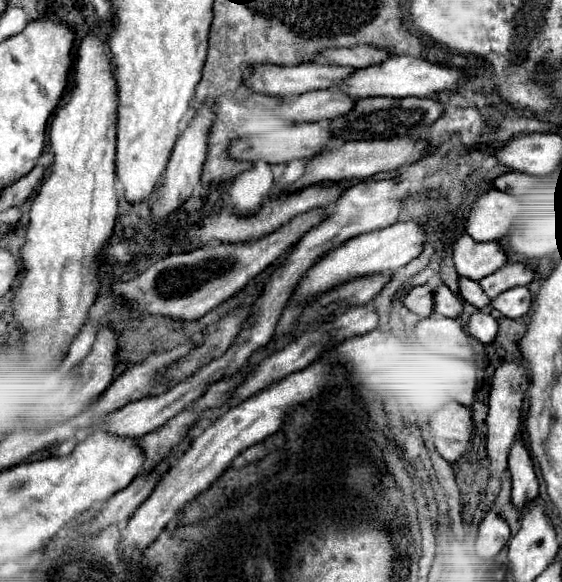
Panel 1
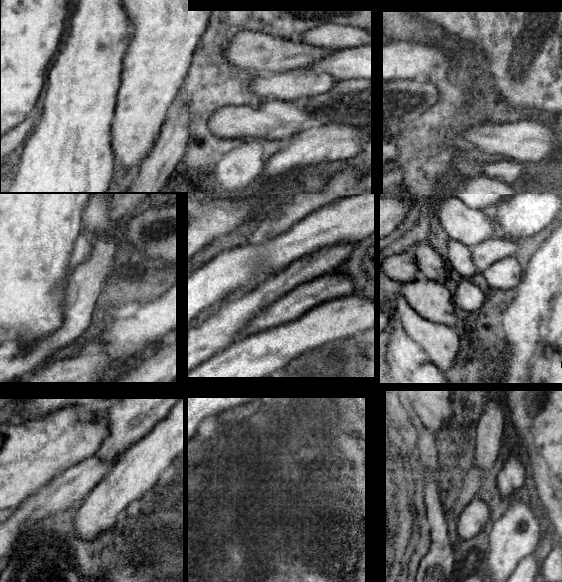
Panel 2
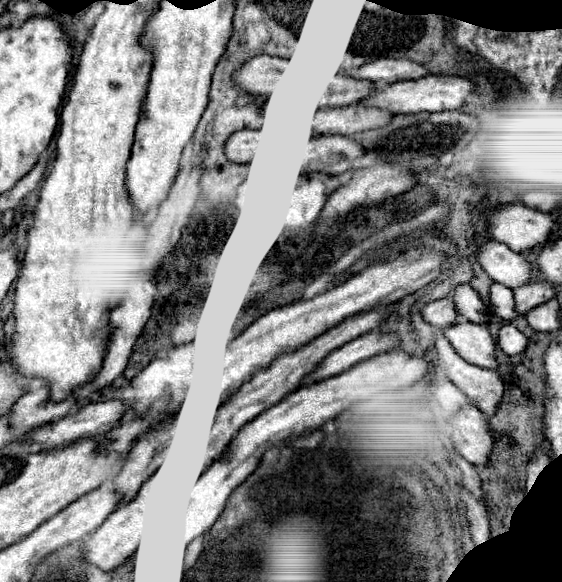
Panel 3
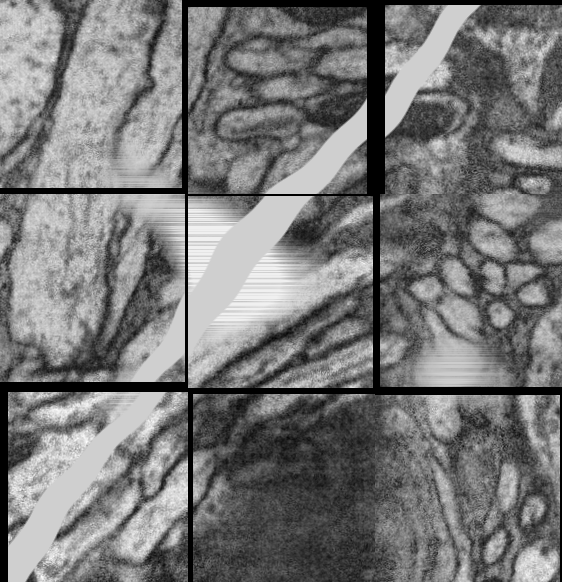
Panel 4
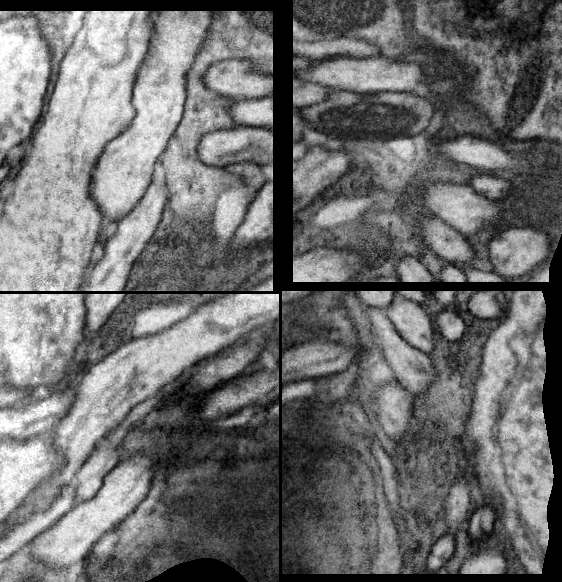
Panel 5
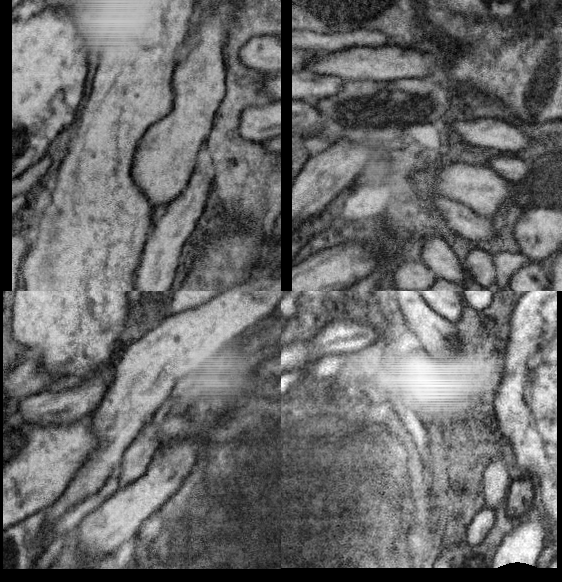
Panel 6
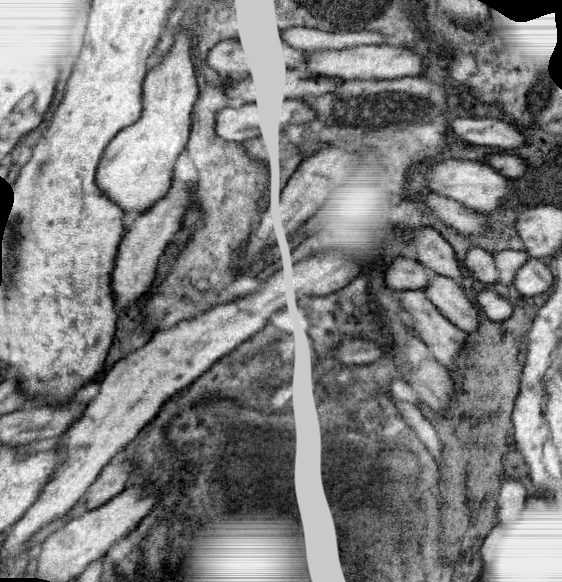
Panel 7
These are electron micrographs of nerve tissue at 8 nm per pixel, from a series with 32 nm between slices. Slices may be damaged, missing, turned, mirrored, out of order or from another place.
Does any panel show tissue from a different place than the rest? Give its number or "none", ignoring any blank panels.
none

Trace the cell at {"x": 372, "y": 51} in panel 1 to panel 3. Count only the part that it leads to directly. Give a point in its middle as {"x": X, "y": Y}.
{"x": 384, "y": 70}

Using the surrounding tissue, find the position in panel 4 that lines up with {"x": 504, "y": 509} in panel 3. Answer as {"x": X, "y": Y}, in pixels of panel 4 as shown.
{"x": 477, "y": 491}

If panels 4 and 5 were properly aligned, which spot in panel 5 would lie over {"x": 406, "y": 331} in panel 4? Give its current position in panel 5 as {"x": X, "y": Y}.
{"x": 358, "y": 338}

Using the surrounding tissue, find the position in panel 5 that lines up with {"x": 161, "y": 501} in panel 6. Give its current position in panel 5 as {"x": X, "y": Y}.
{"x": 111, "y": 525}

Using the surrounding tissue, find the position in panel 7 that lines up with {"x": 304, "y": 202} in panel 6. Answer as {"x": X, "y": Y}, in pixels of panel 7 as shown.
{"x": 297, "y": 202}

